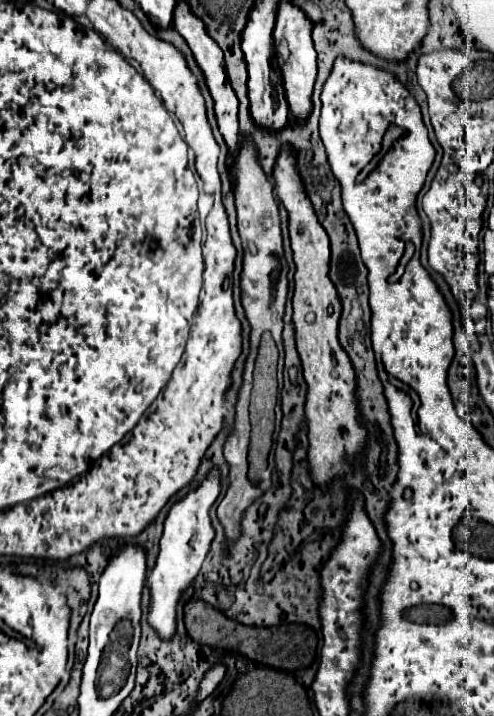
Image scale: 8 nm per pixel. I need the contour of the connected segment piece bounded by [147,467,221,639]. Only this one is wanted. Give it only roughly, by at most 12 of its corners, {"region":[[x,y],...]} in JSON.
{"region":[[213,467],[175,501],[147,577],[149,623],[175,633],[175,609],[209,553],[209,509],[221,491]]}

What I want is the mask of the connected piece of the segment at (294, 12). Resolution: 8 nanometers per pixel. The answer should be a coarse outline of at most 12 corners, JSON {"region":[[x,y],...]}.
{"region":[[283,1],[273,47],[291,119],[309,119],[317,53],[311,21]]}

